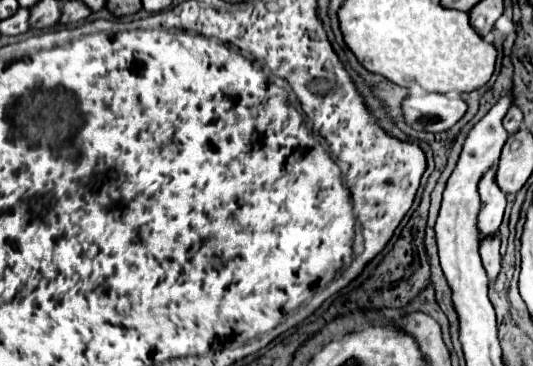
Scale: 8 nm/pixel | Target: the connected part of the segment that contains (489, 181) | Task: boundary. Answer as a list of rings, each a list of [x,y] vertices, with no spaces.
[[[490,168],[490,172],[484,172],[482,180],[478,182],[478,192],[482,198],[482,208],[478,214],[478,228],[480,228],[482,238],[498,232],[498,226],[502,222],[502,214],[506,208],[506,194],[502,194],[494,176],[496,176],[496,168]]]

